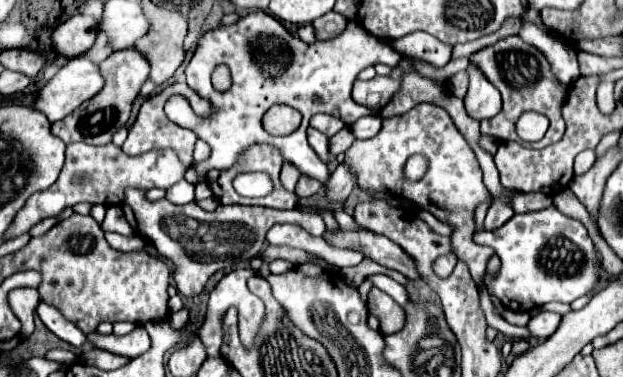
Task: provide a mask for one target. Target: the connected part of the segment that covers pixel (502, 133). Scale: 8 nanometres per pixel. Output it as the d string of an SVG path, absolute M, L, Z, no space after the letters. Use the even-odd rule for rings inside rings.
M515 35L515 37L501 39L491 47L481 49L471 59L475 65L479 65L479 69L485 73L485 77L501 91L501 97L503 97L501 113L497 113L491 119L481 121L481 135L489 135L499 141L517 141L519 145L525 145L529 149L543 149L563 137L565 121L561 115L561 107L567 99L567 89L563 89L559 85L555 73L551 71L547 57L537 47L527 45L519 35ZM525 109L543 109L543 113L549 117L549 131L537 143L523 143L515 133L515 121Z

